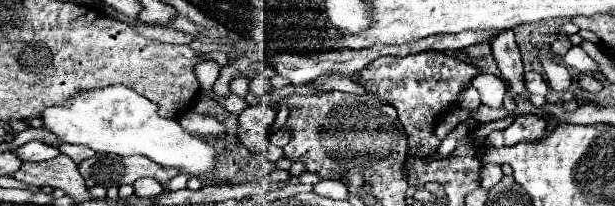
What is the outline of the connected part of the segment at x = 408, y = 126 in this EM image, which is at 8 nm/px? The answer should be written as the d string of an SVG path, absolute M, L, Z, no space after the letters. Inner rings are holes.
M424 51L408 57L380 57L356 73L354 83L376 93L384 103L398 111L398 119L408 137L408 153L424 159L434 155L440 147L440 139L434 133L440 115L458 103L458 95L476 75L480 75L480 69L470 63L440 51Z

